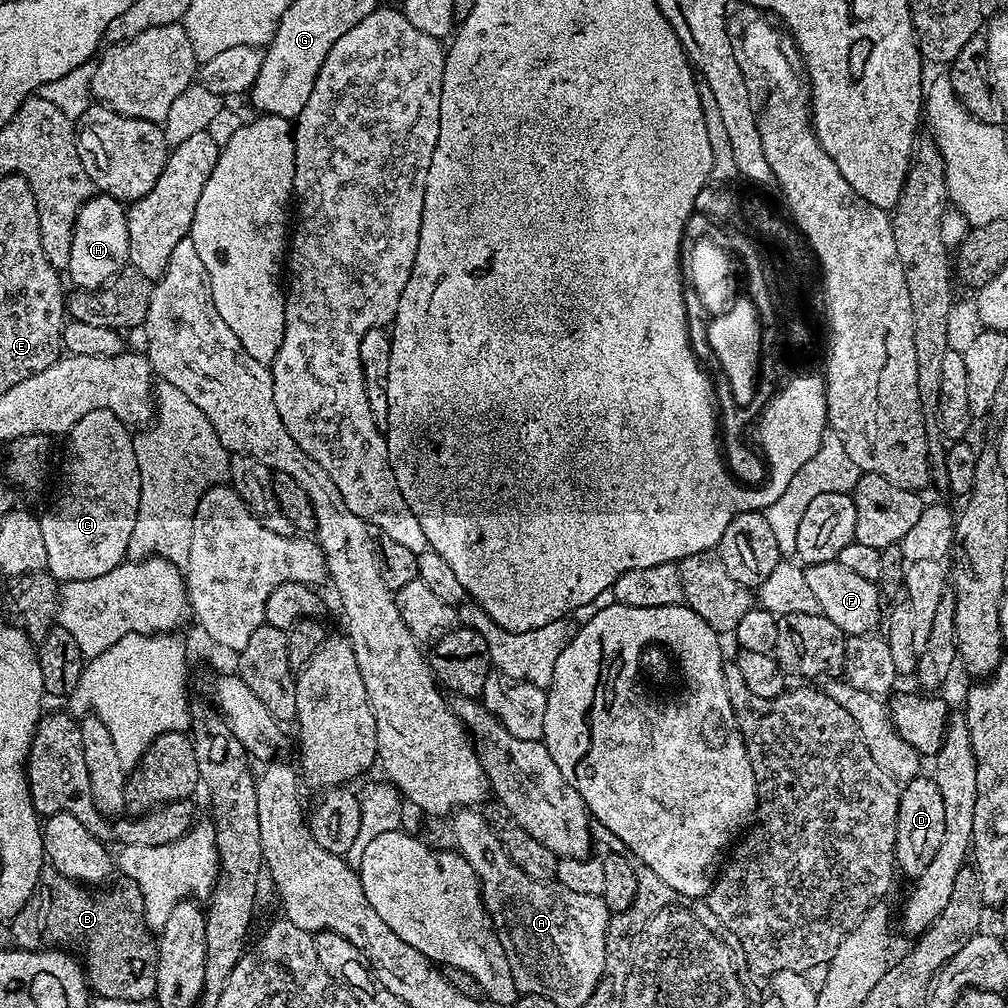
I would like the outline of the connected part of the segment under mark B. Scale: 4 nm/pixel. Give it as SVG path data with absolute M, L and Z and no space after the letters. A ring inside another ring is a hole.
M46 866L40 872L40 883L28 905L10 921L12 939L17 949L26 952L67 950L75 954L82 961L89 989L96 996L122 998L126 1002L152 1000L156 995L158 940L144 917L144 899L138 886L128 876L121 875L119 879L113 879L103 890L93 890L64 876L57 868Z

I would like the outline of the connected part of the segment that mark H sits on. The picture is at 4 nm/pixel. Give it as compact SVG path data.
M93 195L80 212L76 222L76 230L72 233L72 245L68 255L66 276L76 283L80 290L95 290L111 282L117 274L124 271L128 264L130 250L130 234L126 230L126 222L130 218L125 205L113 196Z

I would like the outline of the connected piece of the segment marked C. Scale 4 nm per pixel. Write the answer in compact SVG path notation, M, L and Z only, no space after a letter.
M103 408L90 410L90 414L78 418L72 431L67 433L68 465L64 468L64 493L48 513L40 516L42 542L46 542L46 571L52 575L53 581L101 577L126 560L140 501L140 471L132 445L134 436L128 432L131 432L129 425L124 424L108 408Z

